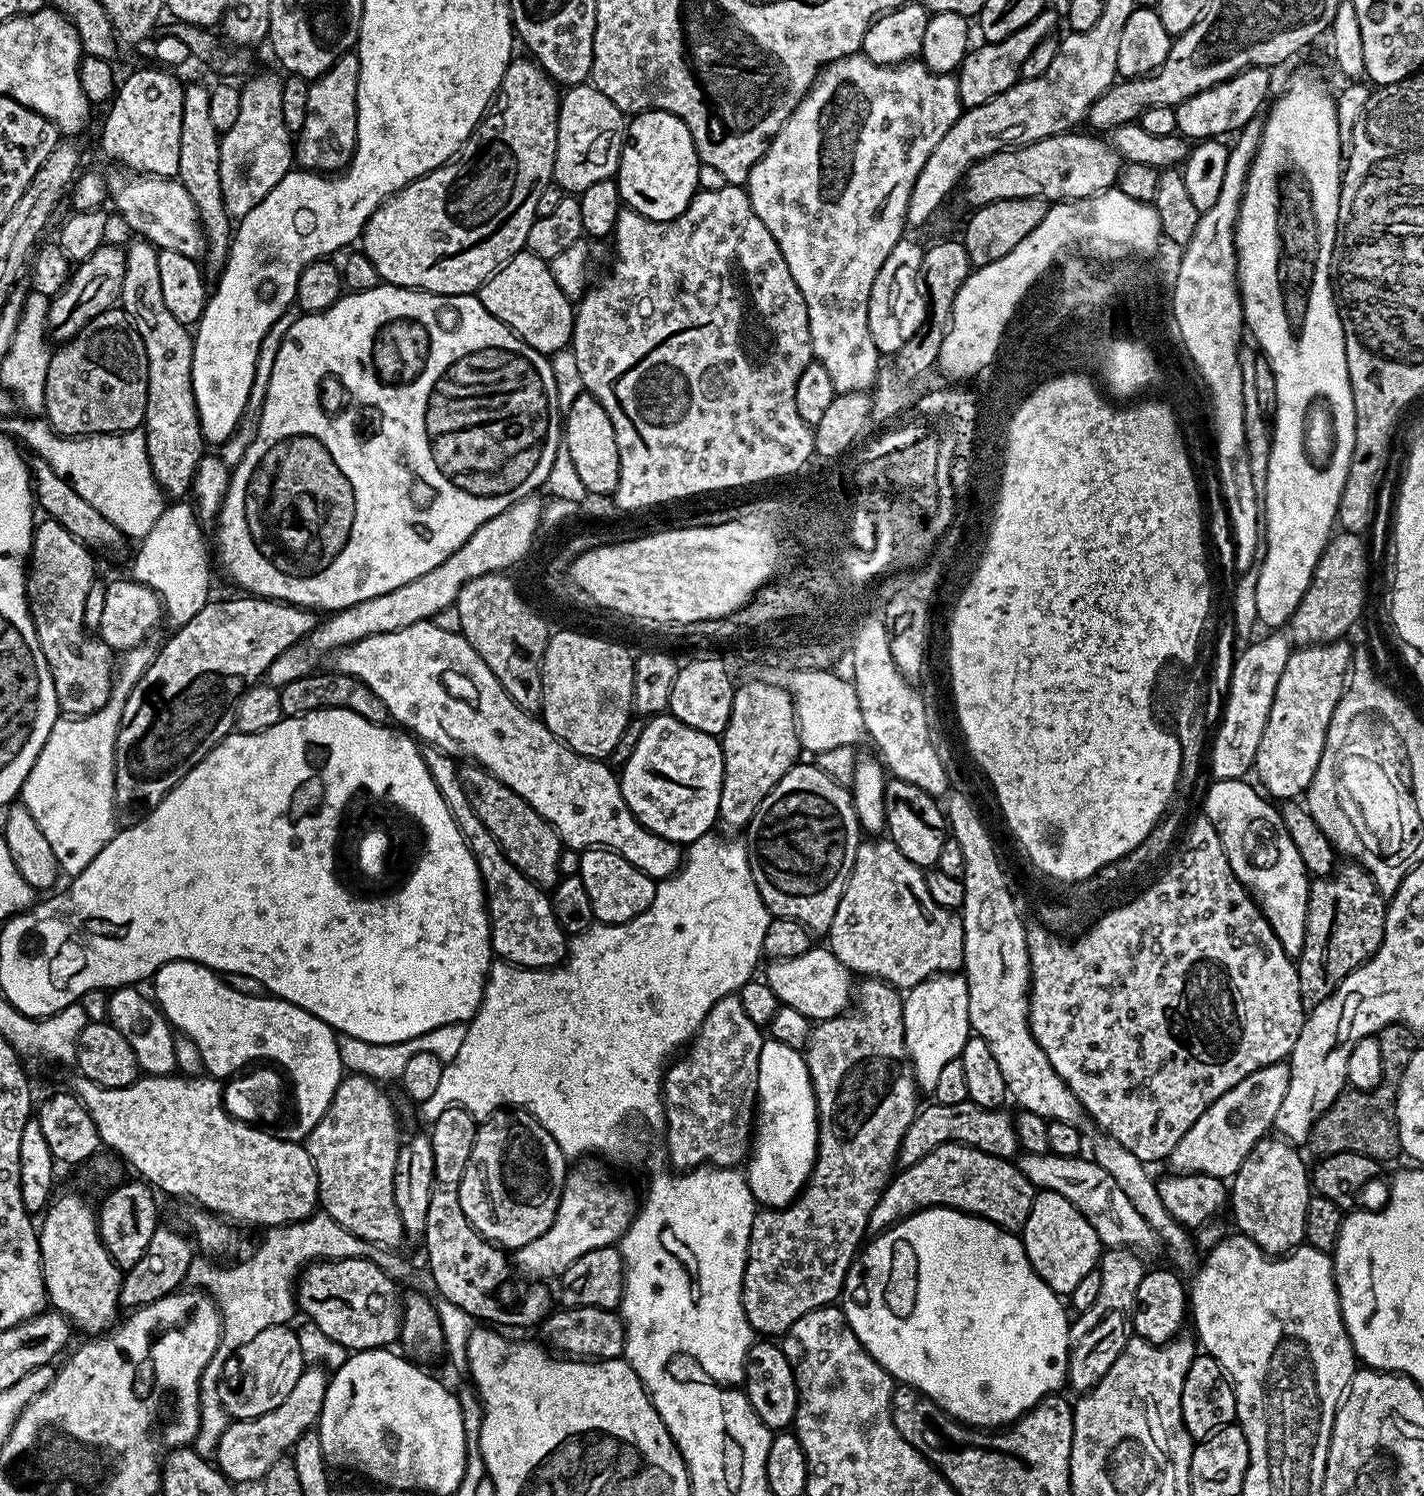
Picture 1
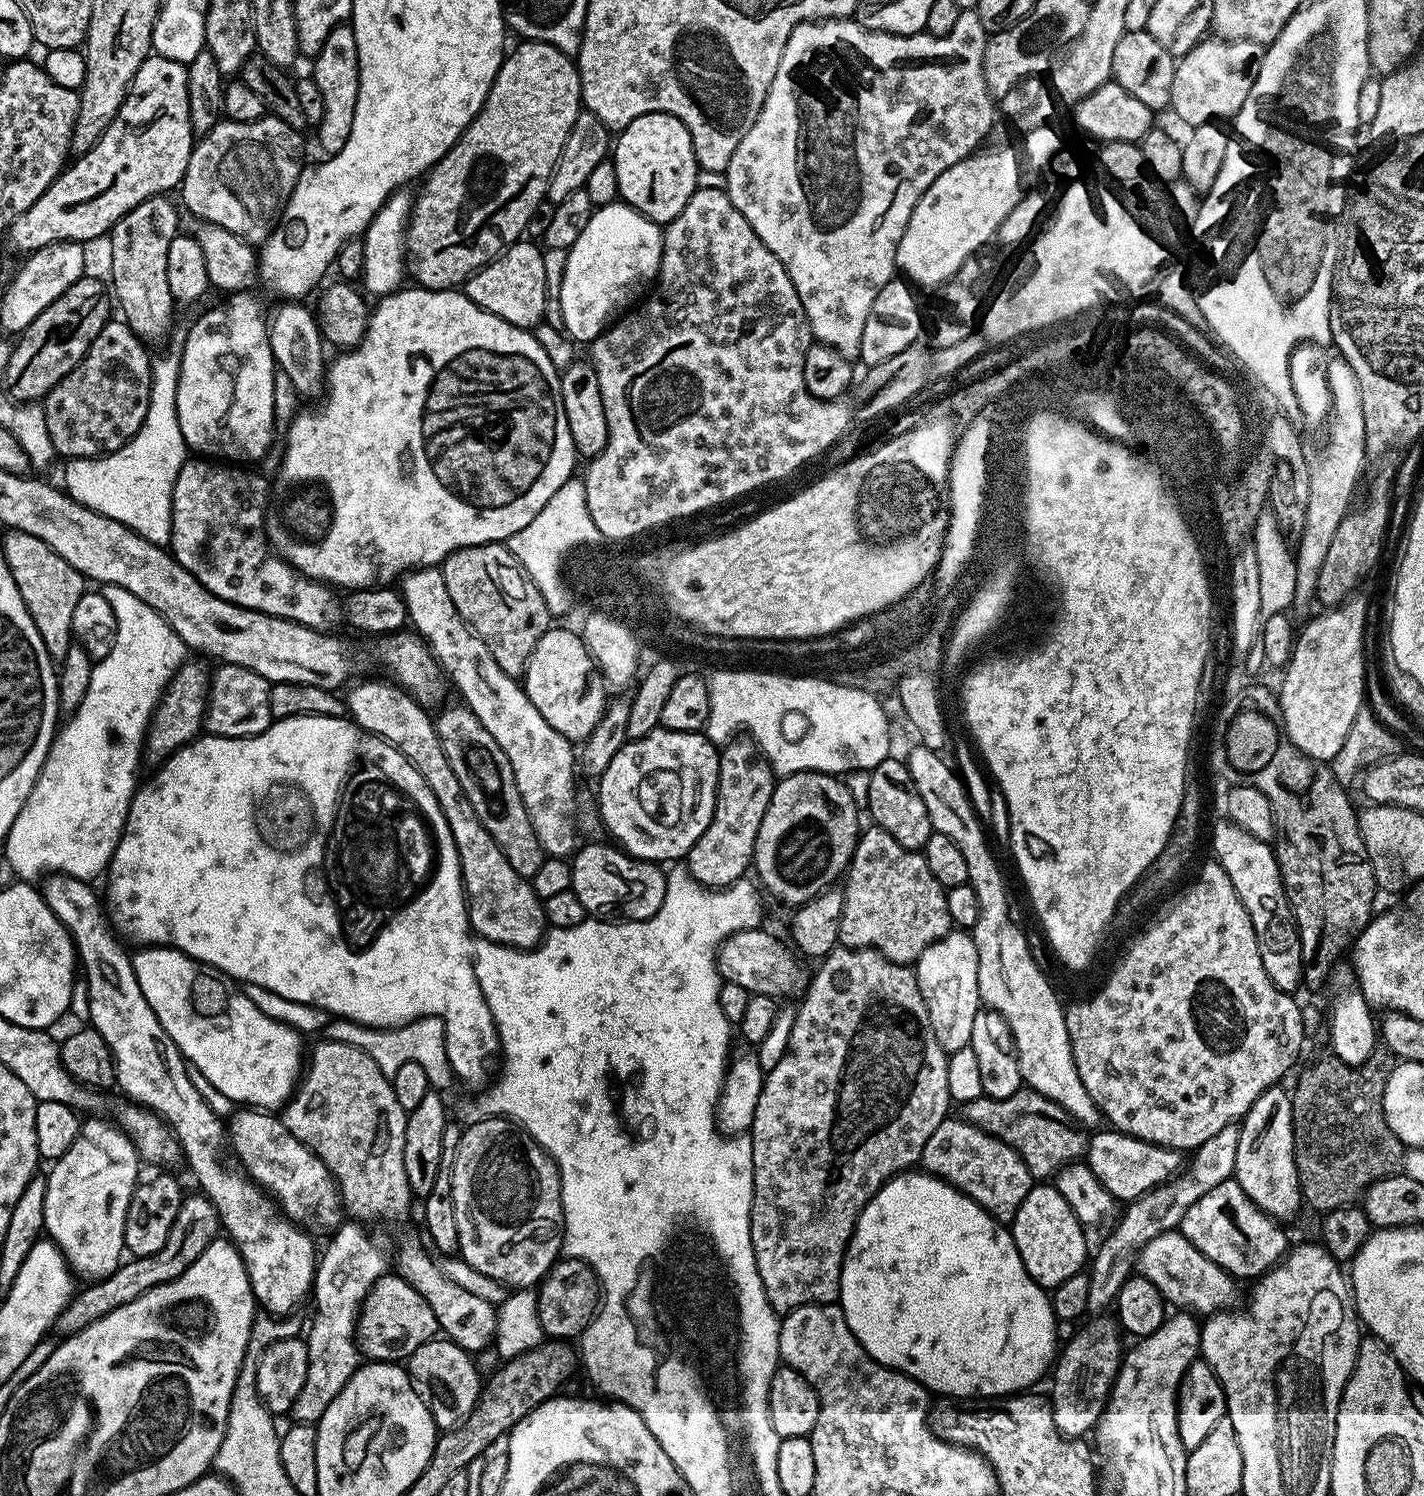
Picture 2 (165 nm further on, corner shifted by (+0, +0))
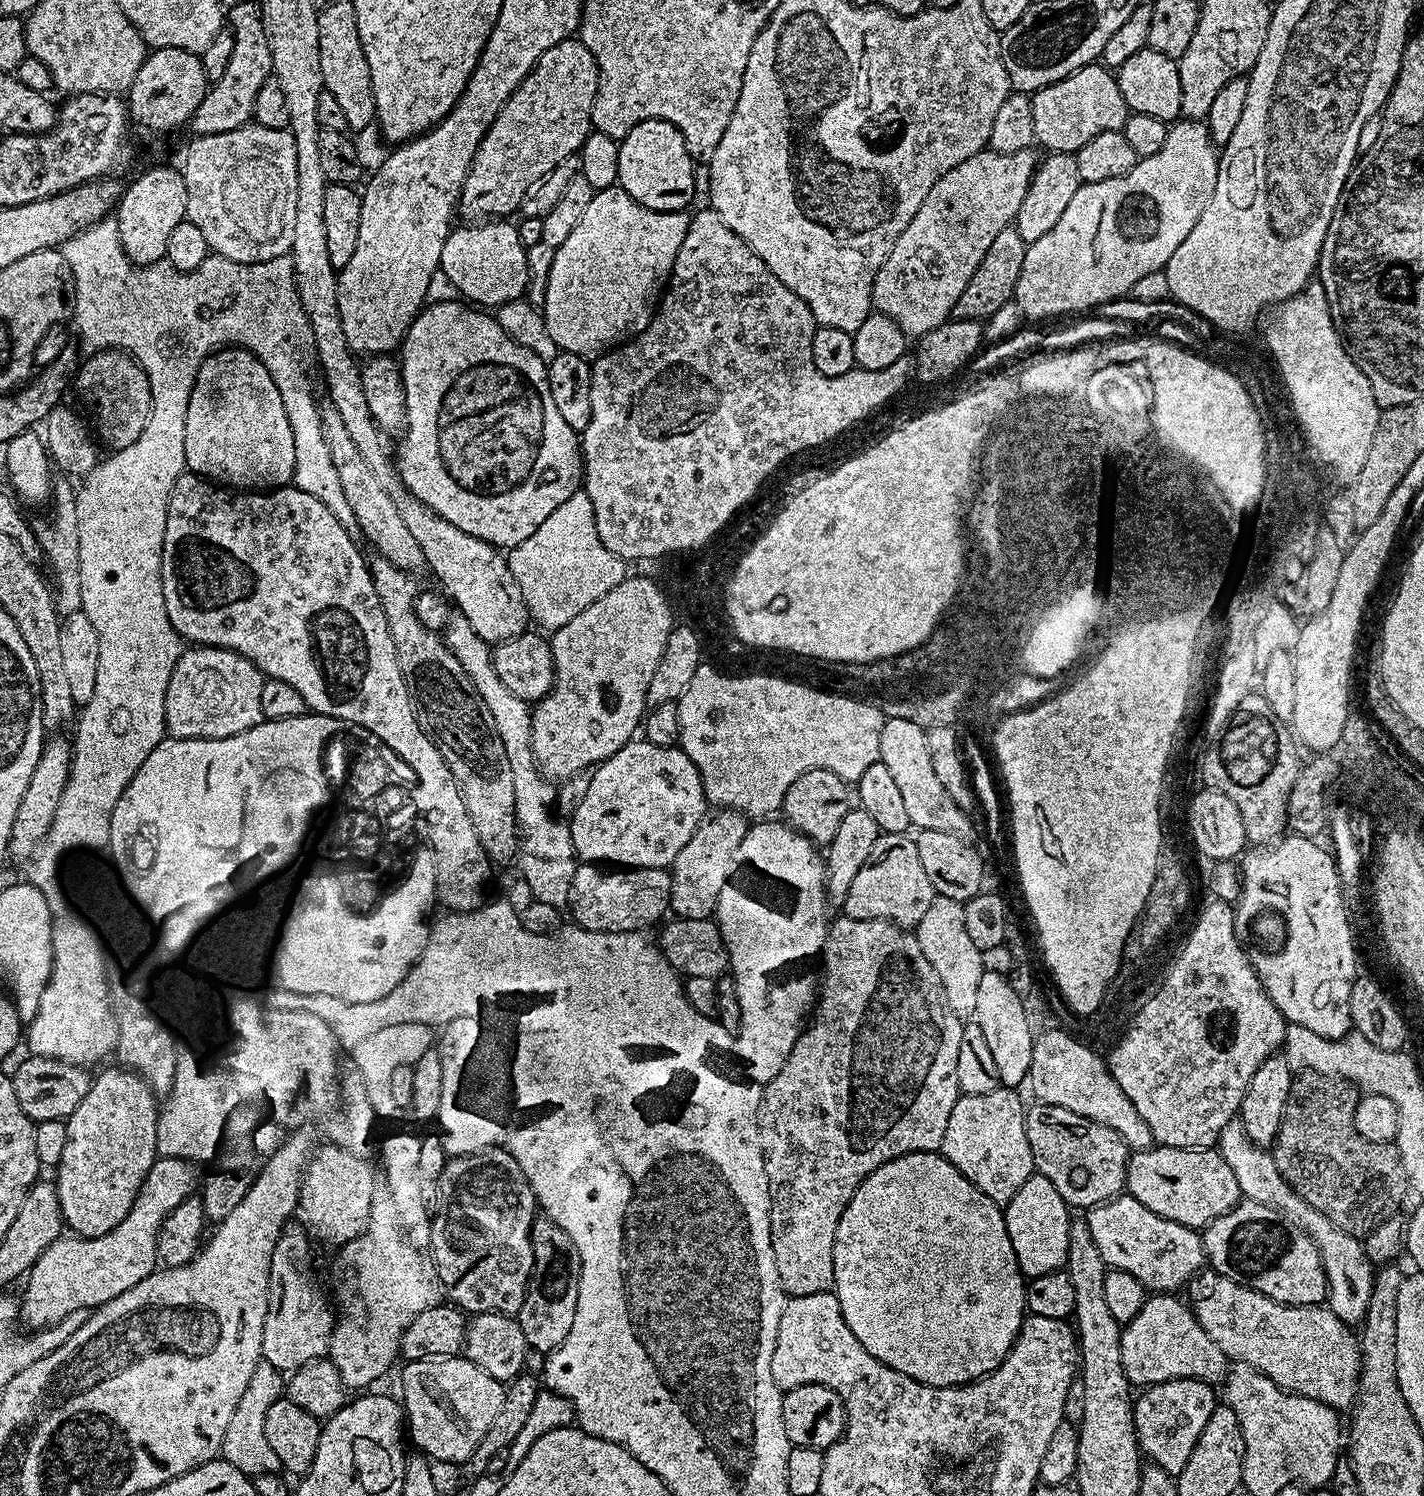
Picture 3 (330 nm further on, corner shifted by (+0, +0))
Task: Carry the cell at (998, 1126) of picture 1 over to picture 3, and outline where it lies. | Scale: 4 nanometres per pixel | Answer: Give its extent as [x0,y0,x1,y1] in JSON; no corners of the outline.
[1022,1102,1130,1209]

